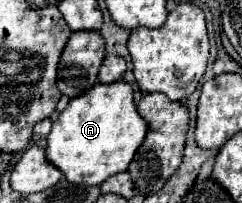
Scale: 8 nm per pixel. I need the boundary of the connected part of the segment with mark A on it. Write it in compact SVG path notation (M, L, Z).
M124 80L112 84L94 84L88 92L70 100L60 118L52 124L48 134L46 158L54 164L68 182L100 186L112 174L124 172L132 162L140 142L144 140L146 126L140 118L132 86Z

